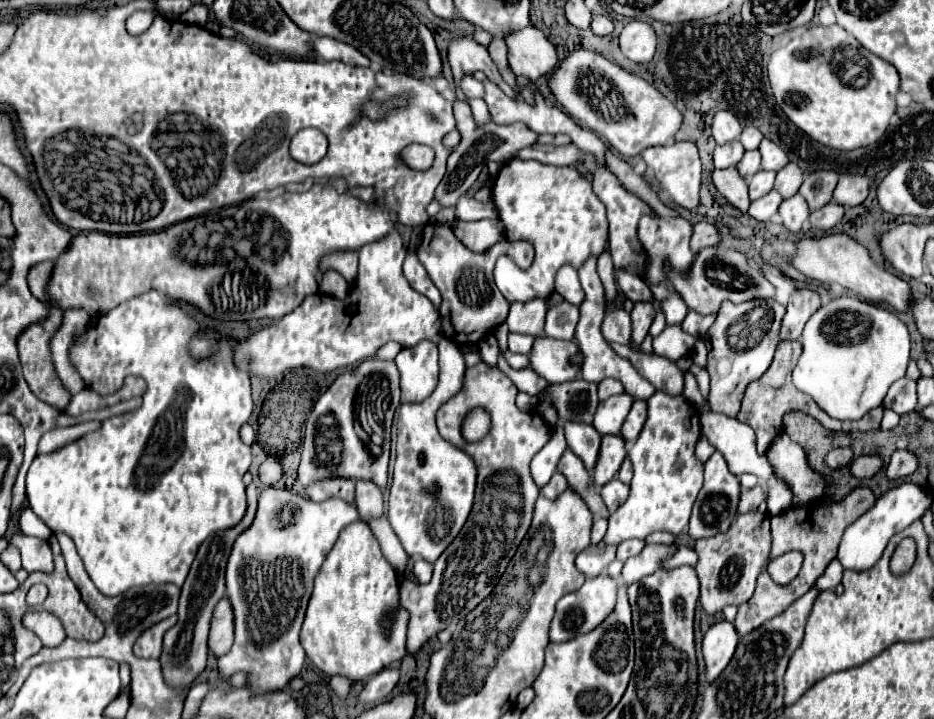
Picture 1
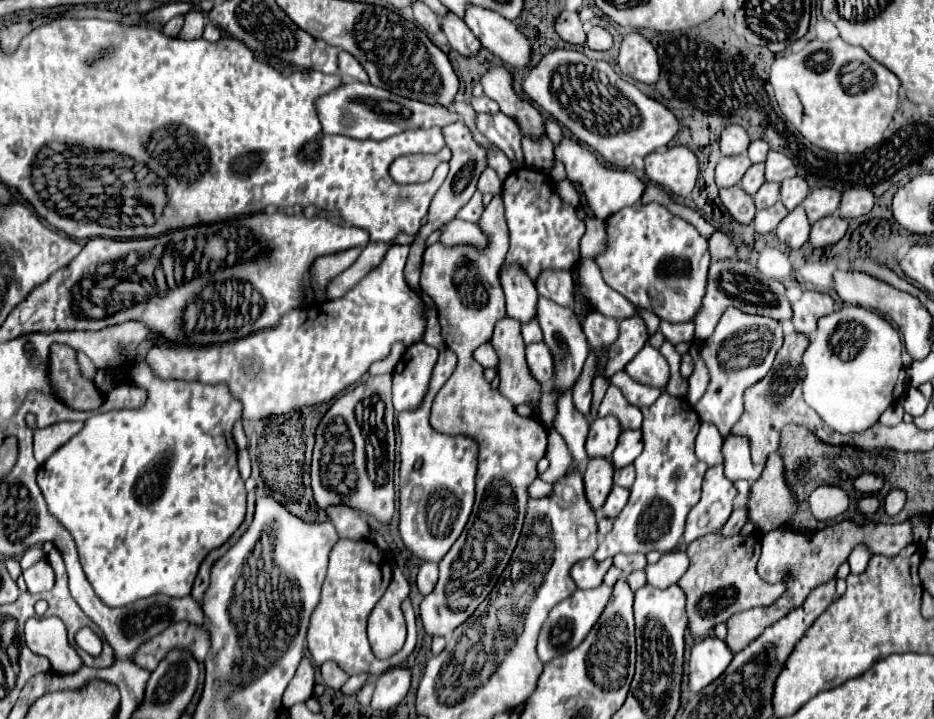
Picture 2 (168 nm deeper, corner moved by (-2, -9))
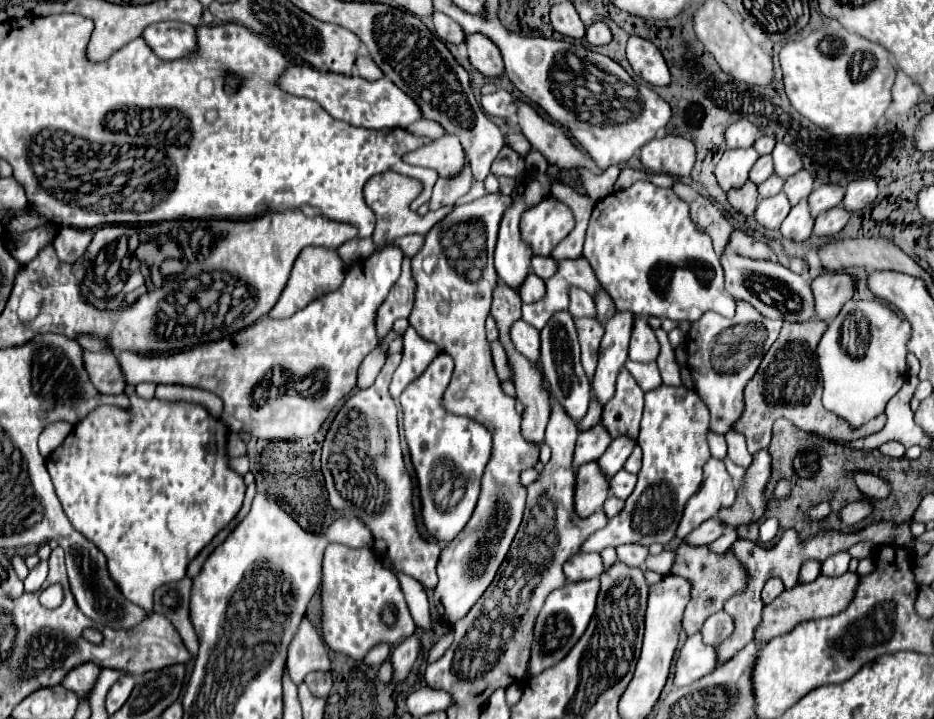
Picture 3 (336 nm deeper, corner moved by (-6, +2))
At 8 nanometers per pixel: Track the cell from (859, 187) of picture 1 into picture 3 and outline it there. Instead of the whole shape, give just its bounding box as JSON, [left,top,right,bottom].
[843,179,877,213]

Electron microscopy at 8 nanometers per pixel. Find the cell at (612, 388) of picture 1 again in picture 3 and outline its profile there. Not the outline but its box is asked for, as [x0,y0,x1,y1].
[601,367,643,439]

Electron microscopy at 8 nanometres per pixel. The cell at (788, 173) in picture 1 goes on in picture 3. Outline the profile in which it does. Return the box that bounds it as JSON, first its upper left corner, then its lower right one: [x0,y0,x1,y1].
[783,169,813,205]

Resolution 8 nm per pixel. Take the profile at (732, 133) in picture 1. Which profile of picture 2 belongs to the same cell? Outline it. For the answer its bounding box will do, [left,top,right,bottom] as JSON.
[719,124,751,156]

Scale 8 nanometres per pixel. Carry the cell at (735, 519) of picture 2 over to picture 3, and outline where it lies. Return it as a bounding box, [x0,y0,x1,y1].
[683,519,725,547]

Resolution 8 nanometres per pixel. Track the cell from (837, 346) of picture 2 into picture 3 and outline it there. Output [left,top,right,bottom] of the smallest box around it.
[817,301,911,427]

